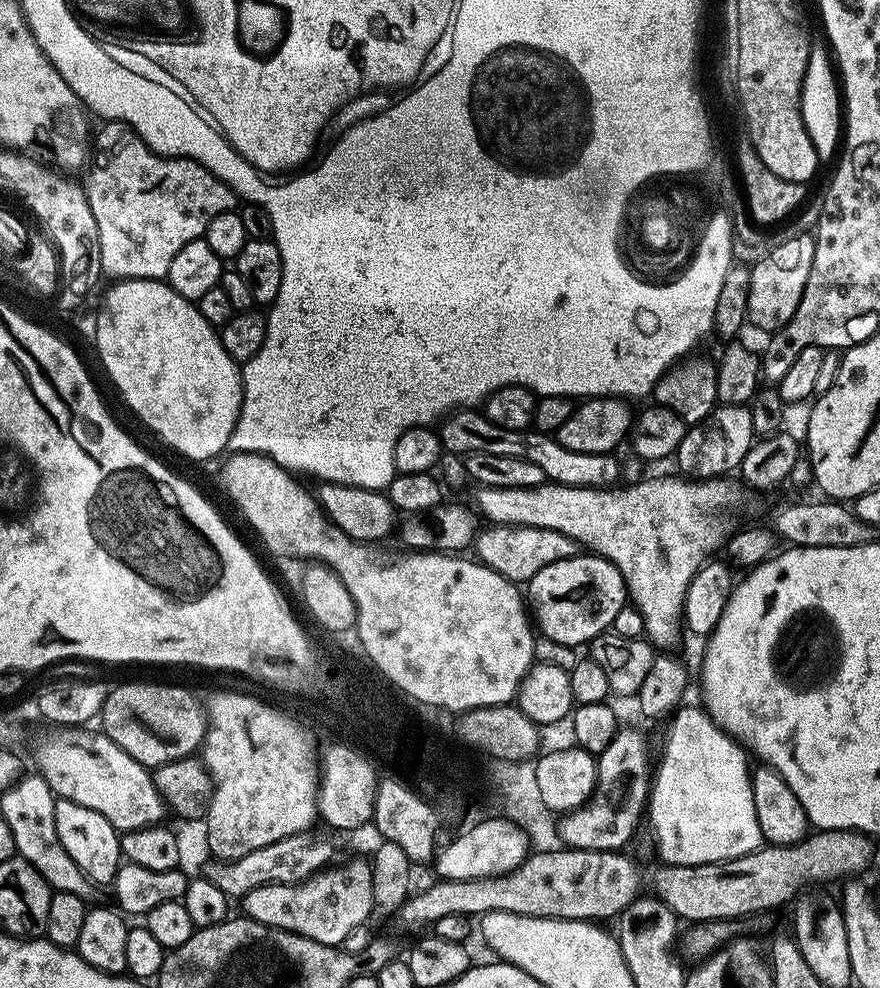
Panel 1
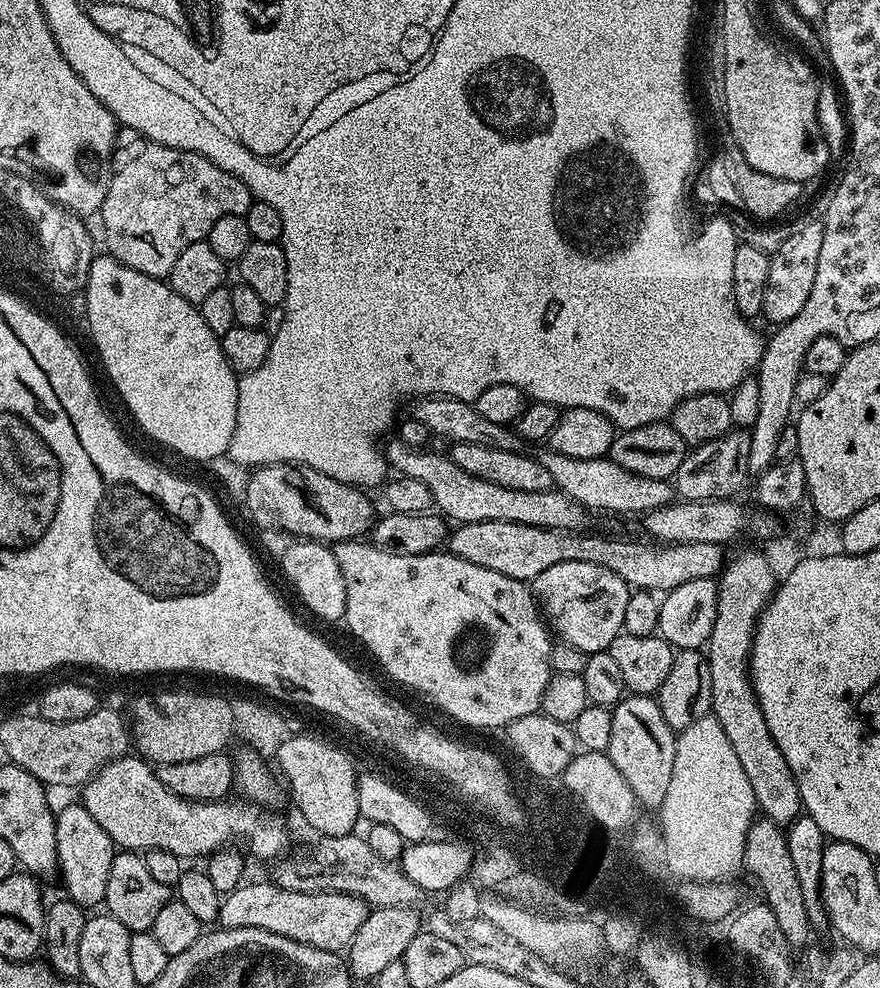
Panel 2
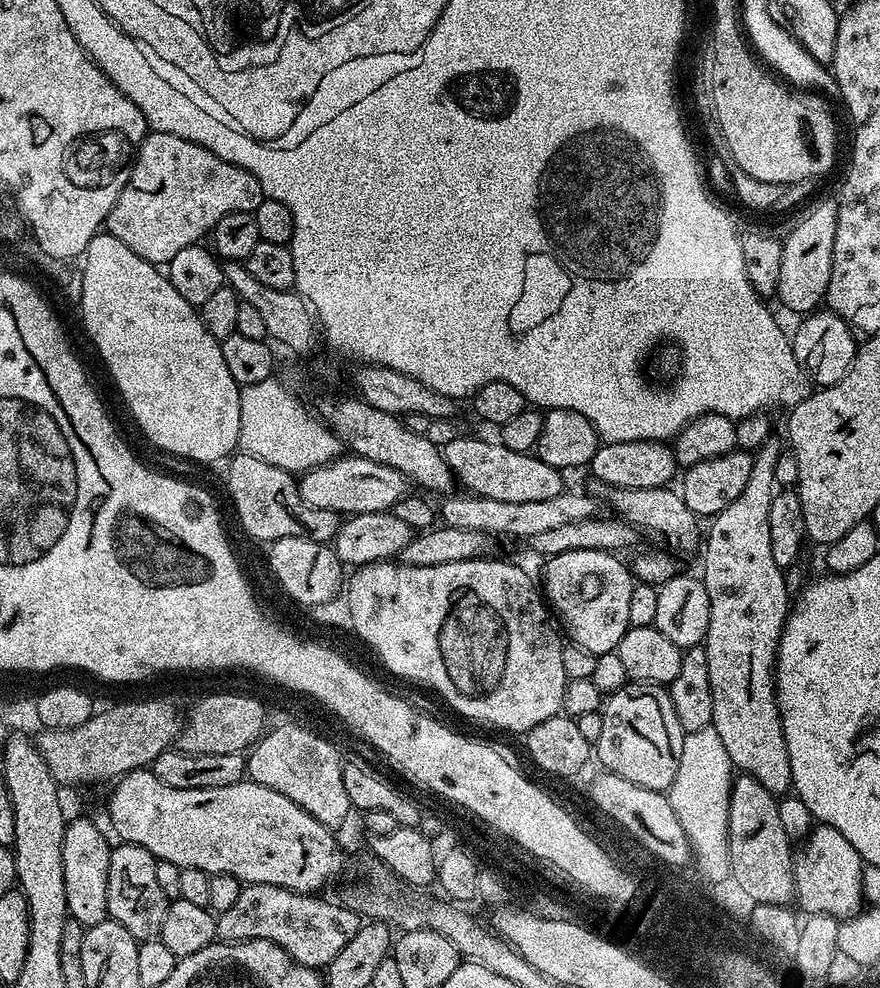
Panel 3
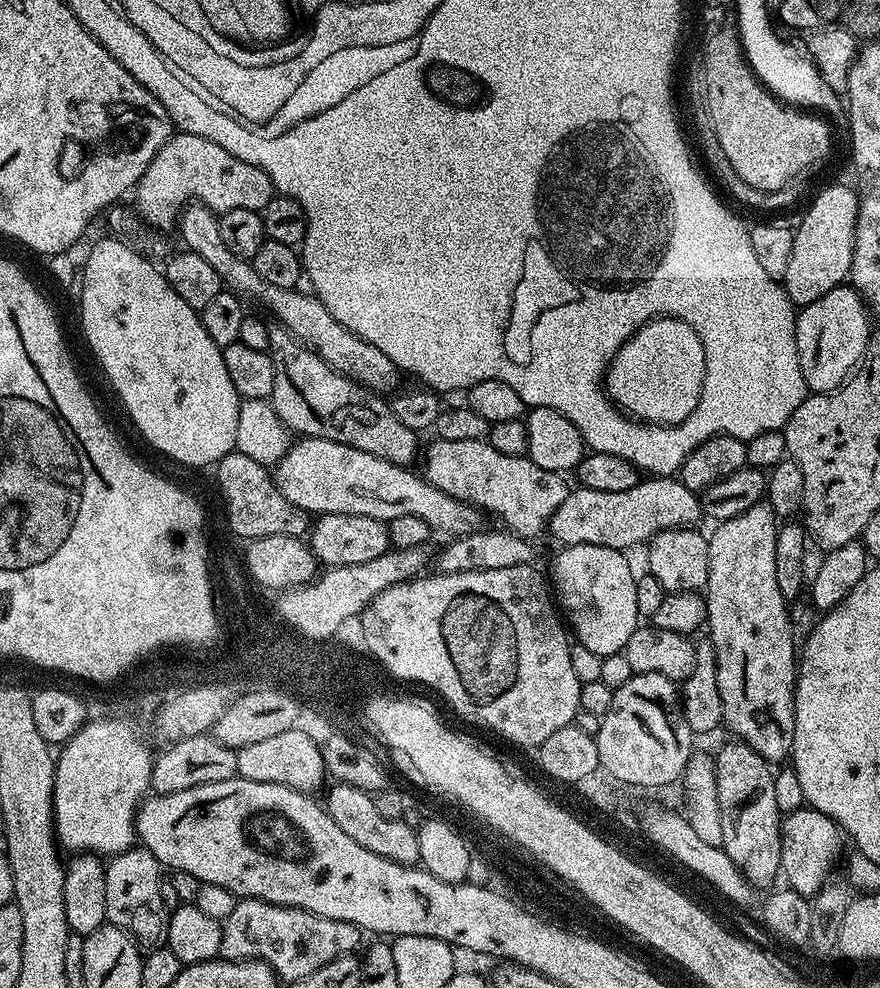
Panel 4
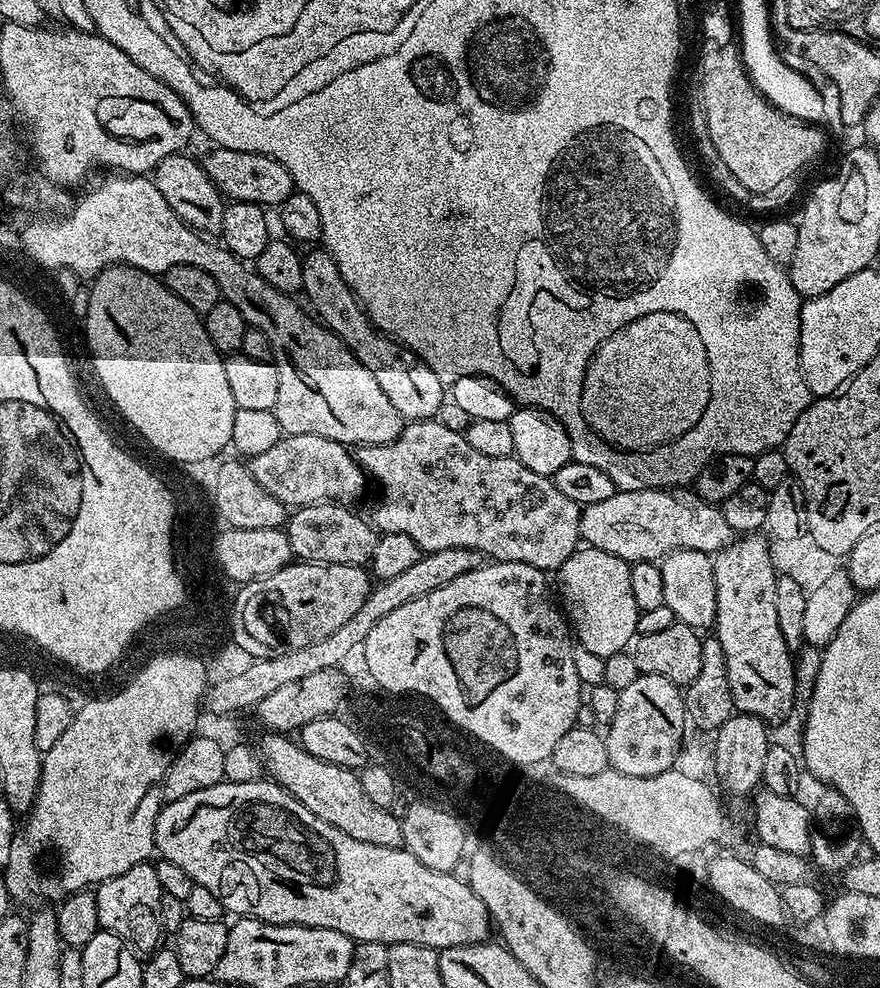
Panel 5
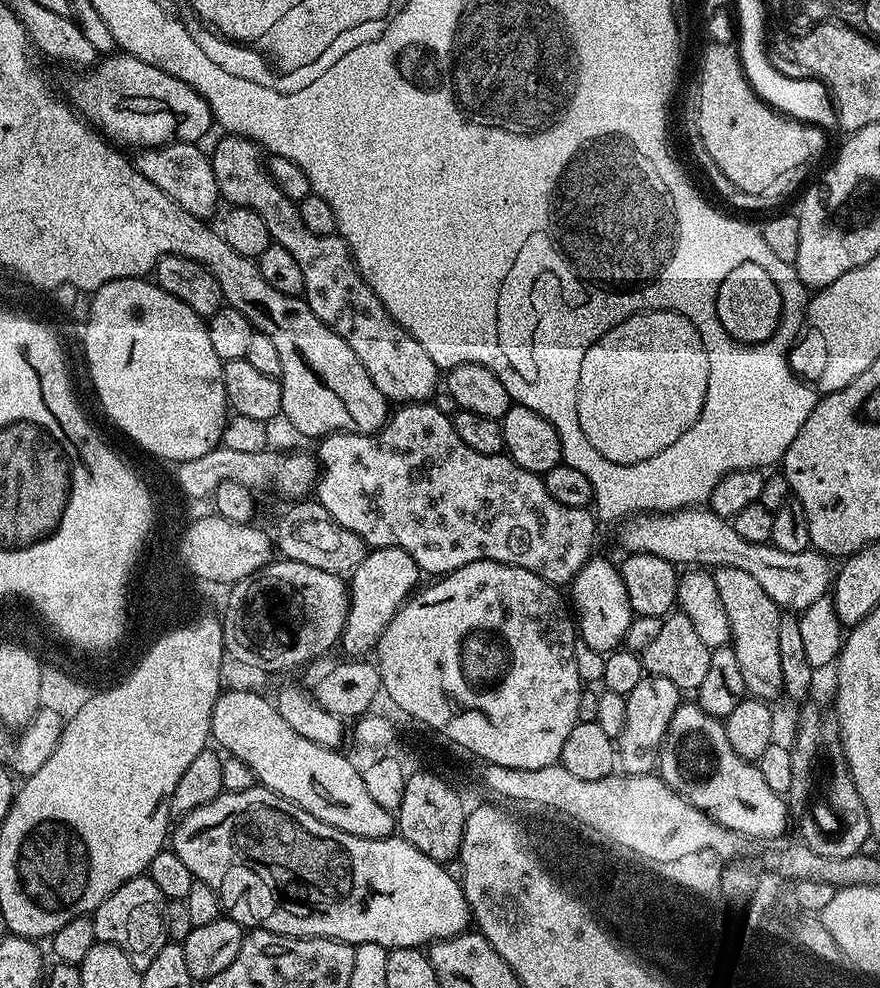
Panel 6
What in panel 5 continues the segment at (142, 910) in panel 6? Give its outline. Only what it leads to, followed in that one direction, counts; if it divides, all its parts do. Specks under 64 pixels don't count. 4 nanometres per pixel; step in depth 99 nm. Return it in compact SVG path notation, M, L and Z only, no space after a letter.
M145 862L130 866L126 874L118 874L109 880L103 880L95 889L98 902L98 922L101 929L112 932L126 941L129 948L140 954L151 954L161 947L160 936L165 935L162 926L162 886L158 886L156 865Z

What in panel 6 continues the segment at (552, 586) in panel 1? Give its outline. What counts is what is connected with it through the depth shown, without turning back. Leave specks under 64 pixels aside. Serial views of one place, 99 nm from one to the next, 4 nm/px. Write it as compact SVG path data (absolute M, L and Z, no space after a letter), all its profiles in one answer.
M599 556L593 557L584 564L582 570L572 580L570 591L572 591L570 604L579 637L591 649L605 654L615 651L623 643L626 630L629 629L630 622L634 619L619 567L614 562L612 564Z

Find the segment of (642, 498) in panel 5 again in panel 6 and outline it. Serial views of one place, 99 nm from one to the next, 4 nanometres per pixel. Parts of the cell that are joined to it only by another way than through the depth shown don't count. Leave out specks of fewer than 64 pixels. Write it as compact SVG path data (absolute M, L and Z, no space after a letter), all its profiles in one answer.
M707 506L679 508L676 512L650 512L631 517L619 525L620 544L625 553L641 552L658 554L666 562L677 566L703 566L708 570L733 568L746 570L755 578L758 586L770 594L776 607L792 614L803 612L806 606L818 602L818 598L829 595L834 579L829 557L823 552L807 550L800 553L786 553L771 542L758 544L746 542L738 530L727 520L714 514Z

